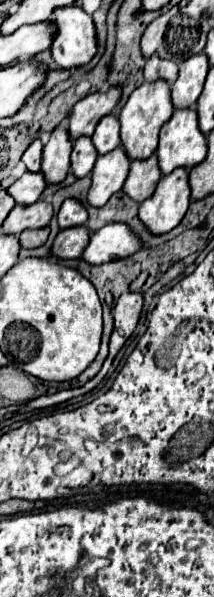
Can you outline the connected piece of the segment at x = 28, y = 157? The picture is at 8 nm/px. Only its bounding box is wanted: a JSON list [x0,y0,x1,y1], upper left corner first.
[22,139,42,171]

